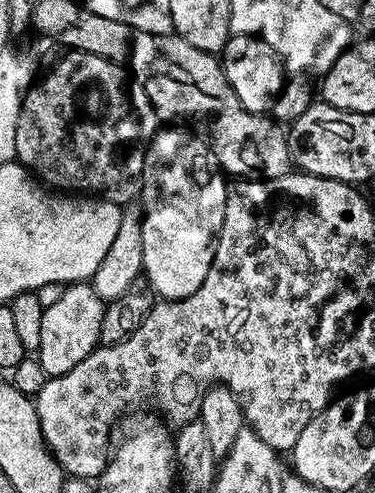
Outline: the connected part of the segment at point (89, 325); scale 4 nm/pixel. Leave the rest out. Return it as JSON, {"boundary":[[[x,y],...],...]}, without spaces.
{"boundary":[[[84,281],[64,286],[61,297],[57,297],[53,305],[43,308],[41,345],[37,358],[48,377],[69,373],[73,365],[85,361],[85,357],[89,357],[89,353],[93,353],[100,346],[99,334],[104,306],[104,299],[97,297],[90,282]]]}

